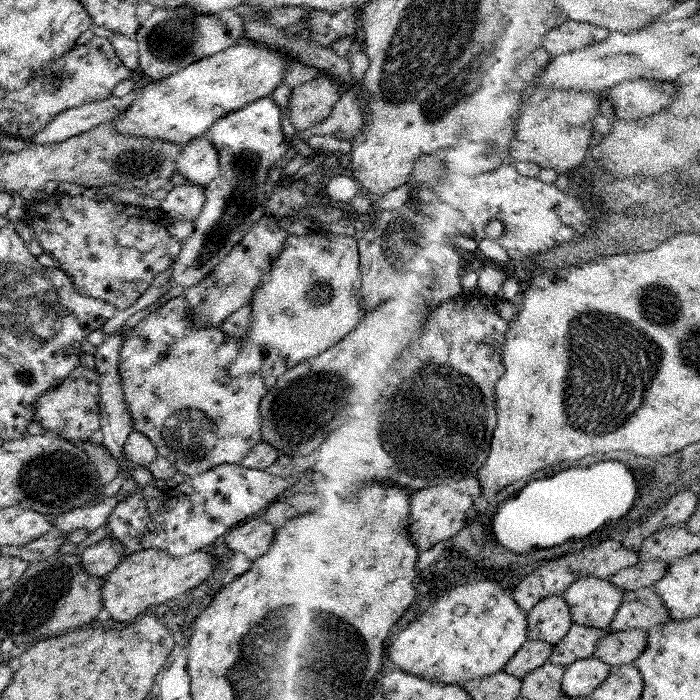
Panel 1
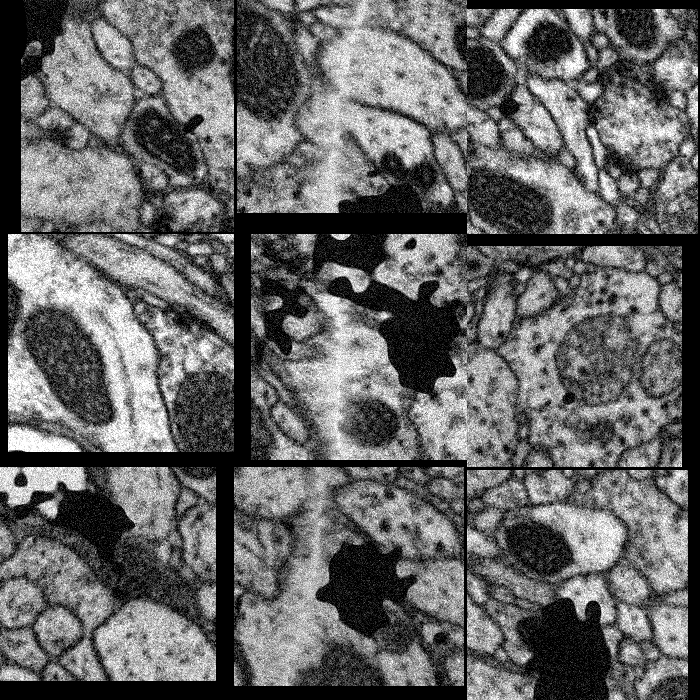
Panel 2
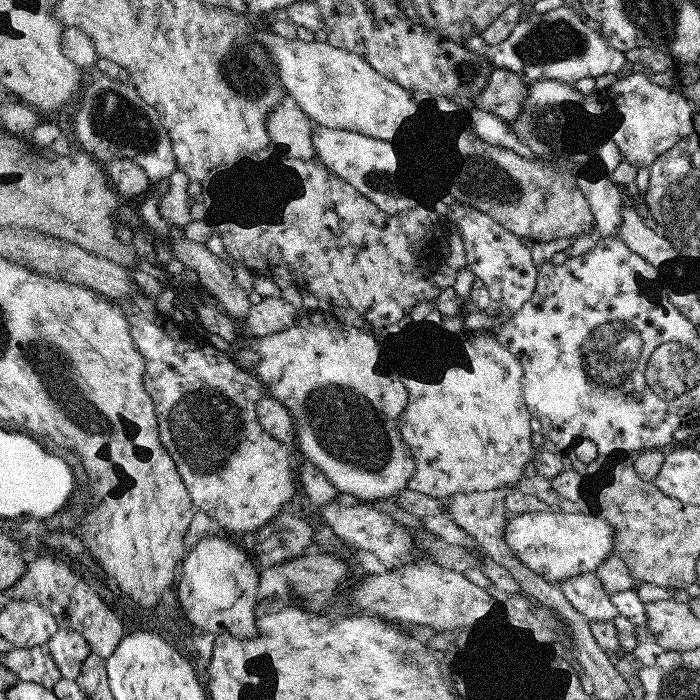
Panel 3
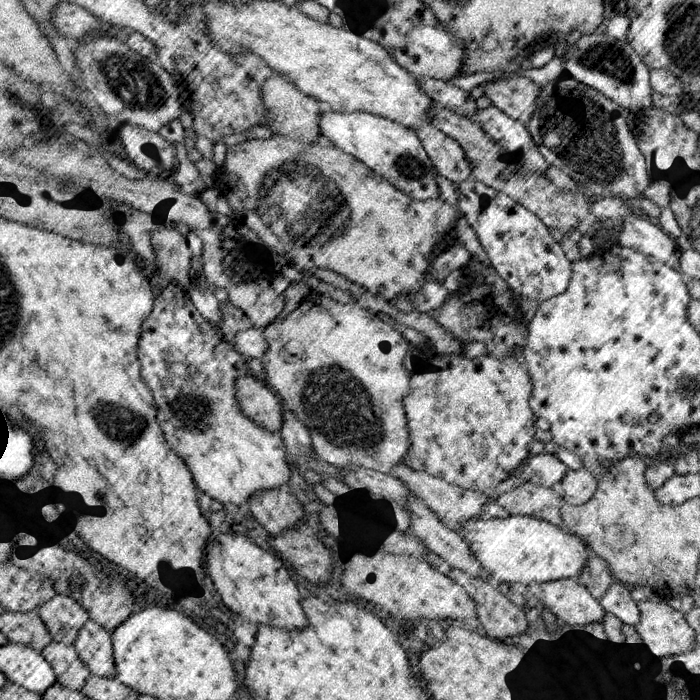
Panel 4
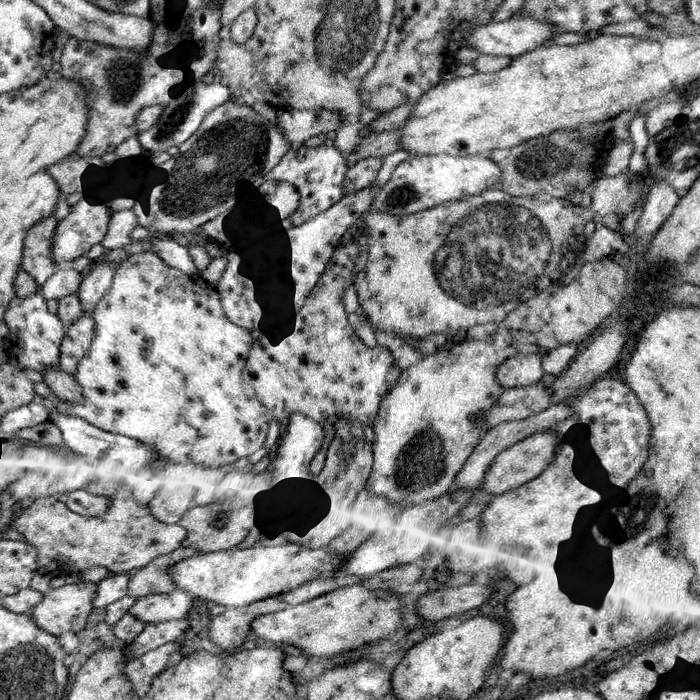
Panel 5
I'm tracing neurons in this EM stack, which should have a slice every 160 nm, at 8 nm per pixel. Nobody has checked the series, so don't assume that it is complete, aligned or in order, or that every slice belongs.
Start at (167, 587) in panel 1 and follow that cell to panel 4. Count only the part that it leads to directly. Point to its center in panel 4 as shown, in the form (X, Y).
(404, 586)

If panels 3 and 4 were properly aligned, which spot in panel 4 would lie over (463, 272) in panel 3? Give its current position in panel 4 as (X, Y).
(490, 272)

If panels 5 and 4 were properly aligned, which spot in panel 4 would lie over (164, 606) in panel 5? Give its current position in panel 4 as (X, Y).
(553, 599)

